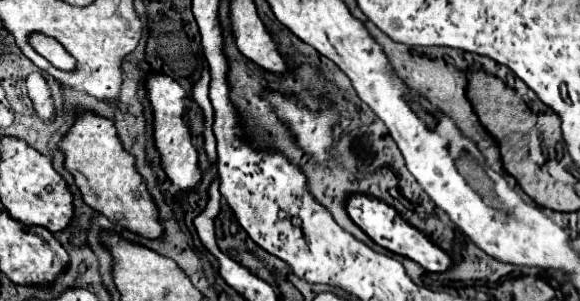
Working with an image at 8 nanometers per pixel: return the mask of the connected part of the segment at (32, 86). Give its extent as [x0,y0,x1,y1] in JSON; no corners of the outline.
[27,72,55,122]

